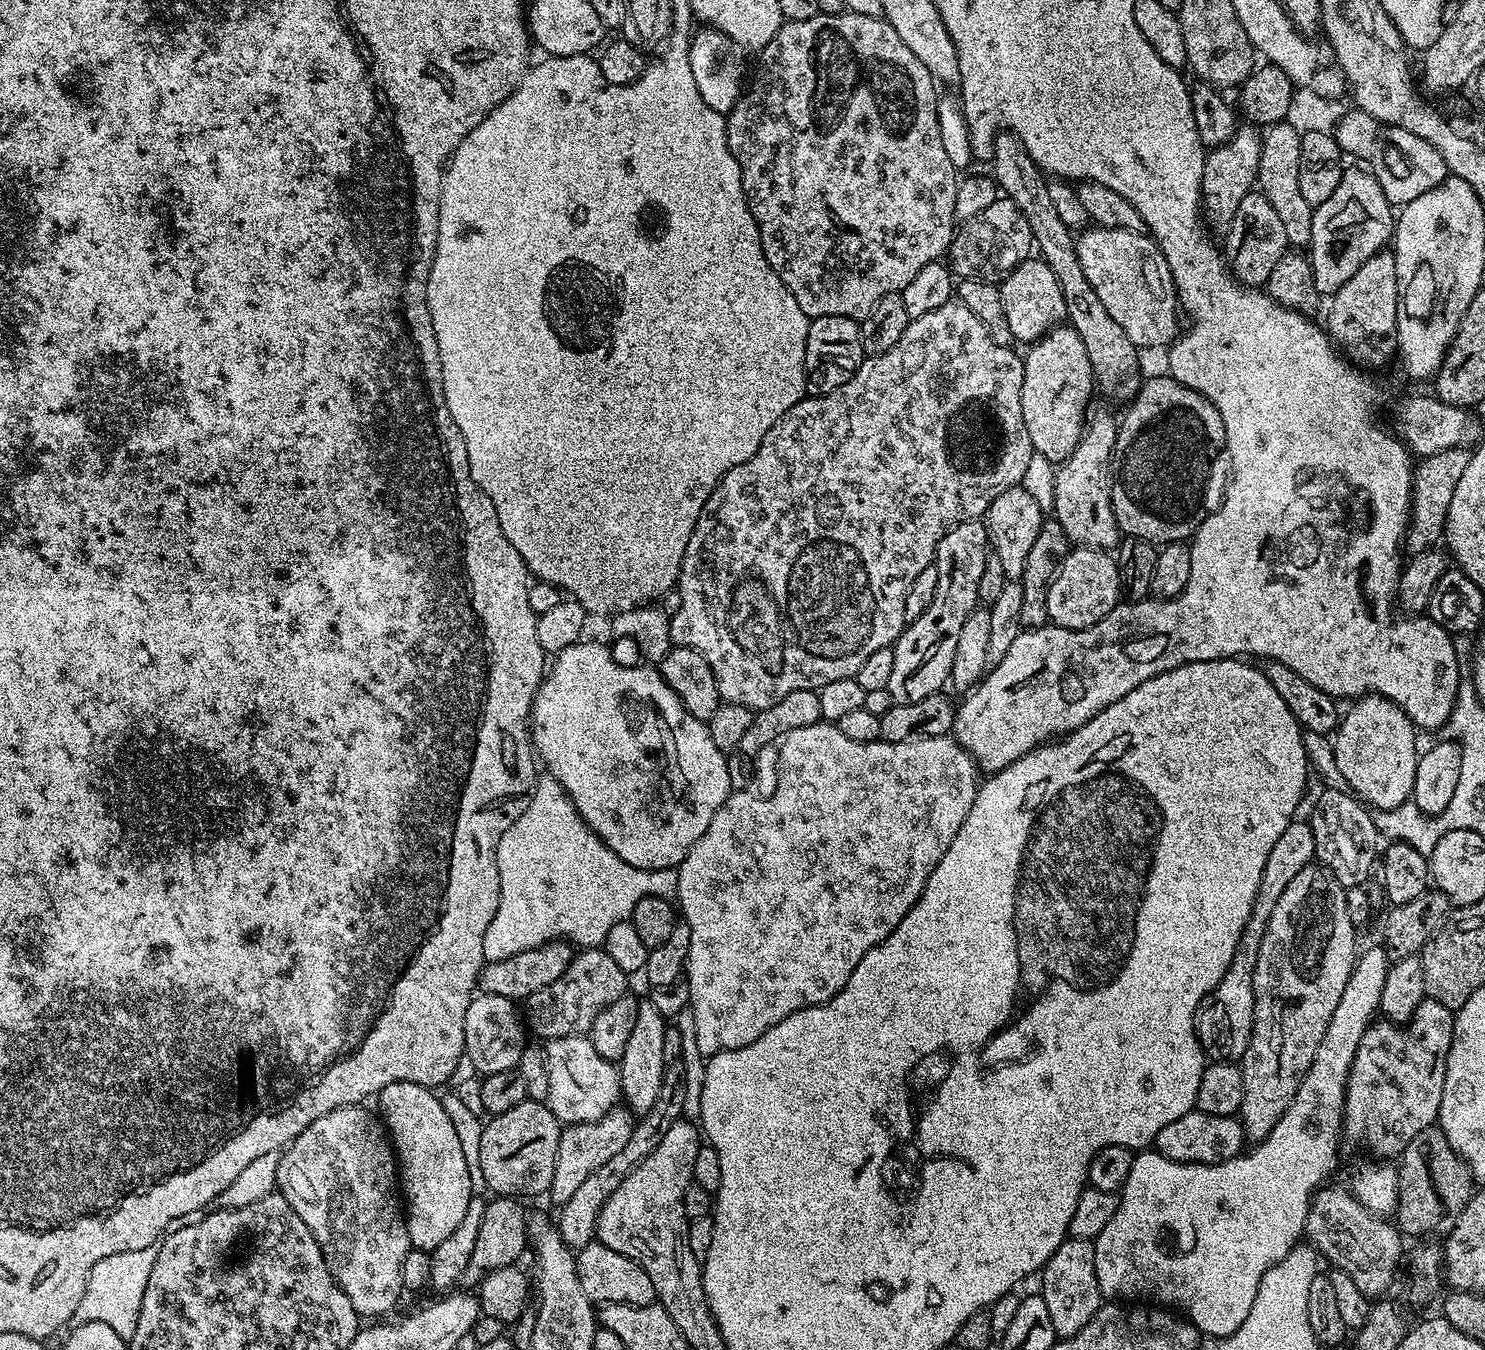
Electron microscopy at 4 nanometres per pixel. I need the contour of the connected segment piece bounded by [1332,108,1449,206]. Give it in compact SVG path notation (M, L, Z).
M1352 108L1345 111L1332 133L1345 155L1354 156L1373 165L1370 165L1370 170L1392 205L1409 204L1414 198L1421 197L1447 180L1449 170L1444 159L1424 138L1401 128L1391 127L1386 140L1383 131L1385 132L1383 125L1372 115Z

